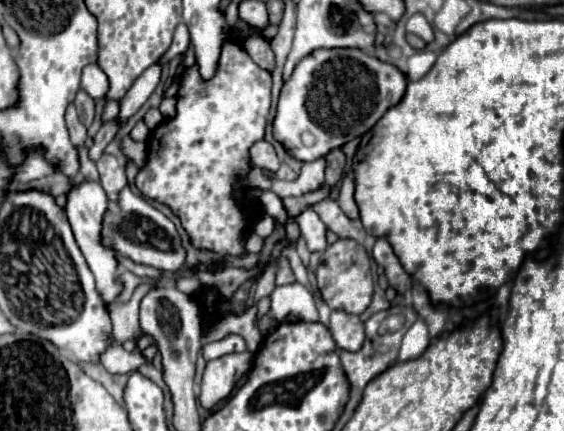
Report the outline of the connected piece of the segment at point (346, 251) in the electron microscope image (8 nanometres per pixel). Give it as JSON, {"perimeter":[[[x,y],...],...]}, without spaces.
{"perimeter":[[[338,239],[334,245],[328,245],[328,249],[320,257],[316,279],[322,299],[328,303],[330,309],[360,315],[368,309],[372,301],[374,281],[370,273],[370,257],[366,249],[352,239]]]}

